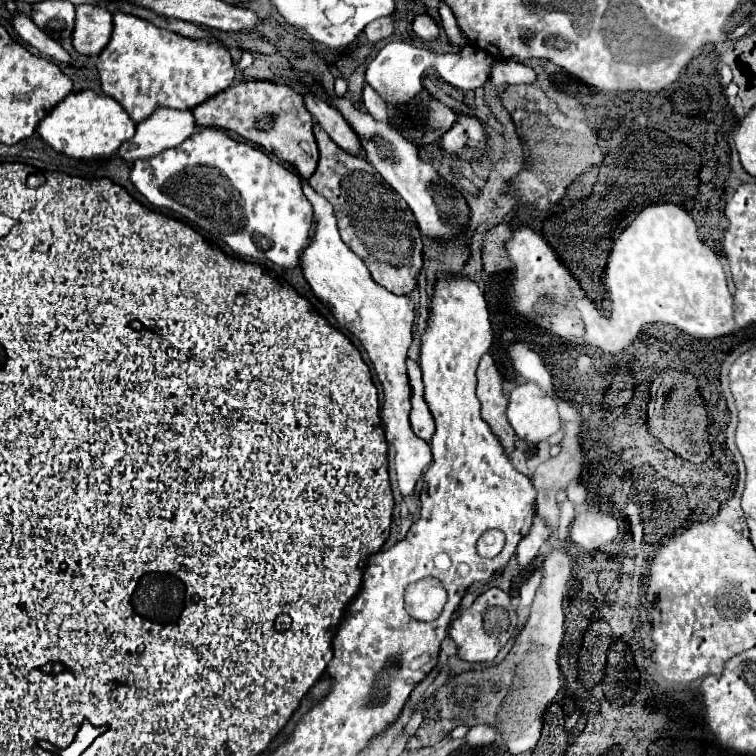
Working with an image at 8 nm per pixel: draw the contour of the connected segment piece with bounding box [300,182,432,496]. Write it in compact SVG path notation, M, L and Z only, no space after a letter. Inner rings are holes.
M304 182L304 196L314 208L316 232L308 242L308 248L304 248L304 254L300 254L300 268L314 296L334 314L340 328L348 330L362 342L362 346L366 348L374 364L374 370L384 388L382 422L386 426L386 440L392 440L396 448L398 486L400 486L400 492L408 496L414 492L414 486L422 476L424 468L428 468L428 464L432 462L430 446L424 440L420 440L410 428L412 390L406 374L406 356L412 344L414 302L408 296L396 296L380 288L372 280L364 262L342 242L332 204L328 204L328 200L316 194L308 182Z

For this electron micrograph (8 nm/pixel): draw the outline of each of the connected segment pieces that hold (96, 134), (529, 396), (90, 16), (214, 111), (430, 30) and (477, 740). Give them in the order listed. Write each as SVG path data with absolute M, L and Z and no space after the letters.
M92 90L68 94L44 120L48 122L40 122L38 126L38 128L50 128L44 140L54 150L62 150L66 156L72 156L78 160L94 160L94 158L112 156L122 142L134 136L134 128L136 128L134 120L126 114L126 110L116 100L104 94L96 94Z
M524 382L510 392L506 414L516 436L532 444L548 440L560 428L554 398L534 382Z
M94 4L76 6L76 26L72 32L72 42L78 54L98 56L108 44L112 34L112 14Z
M268 80L244 82L226 88L226 92L212 96L204 104L198 104L192 112L196 126L236 132L238 136L264 148L268 154L292 164L298 170L298 176L304 180L308 180L318 166L318 146L312 134L312 116L304 108L304 96L288 86Z
M428 14L416 16L414 22L412 22L412 30L416 32L416 36L426 38L426 40L434 40L438 36L438 26L436 26L436 22Z
M472 726L470 732L466 734L466 744L472 746L472 748L478 748L478 746L484 746L484 744L492 744L494 742L494 728L492 726Z

